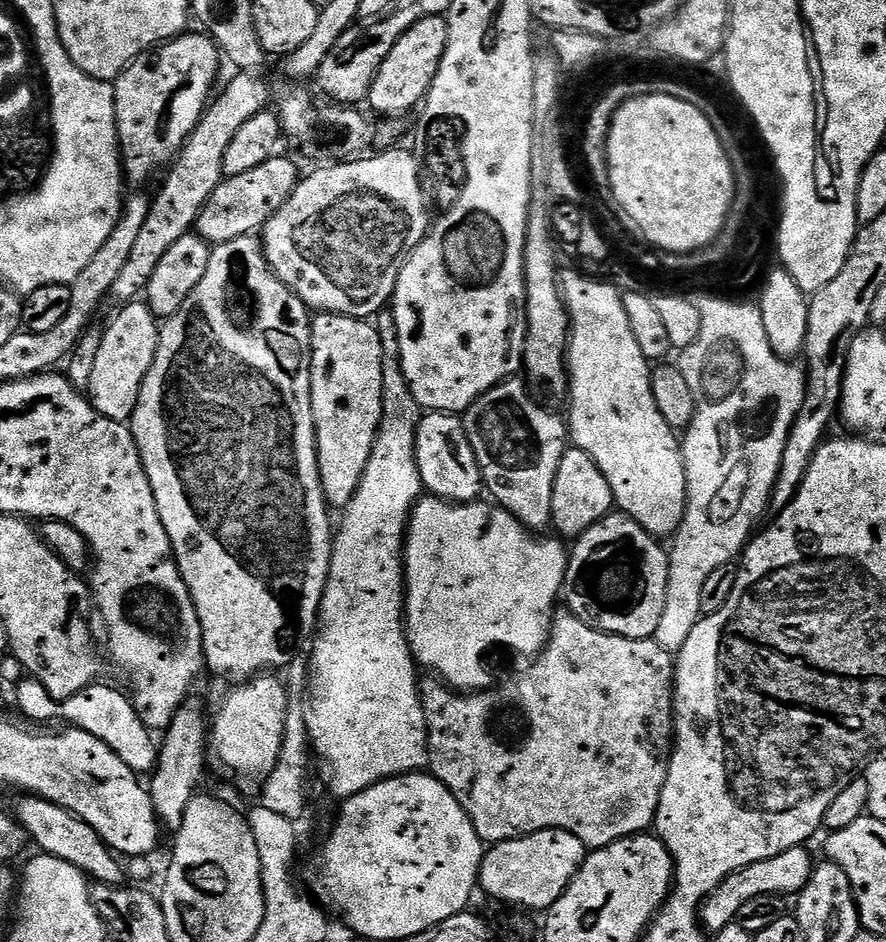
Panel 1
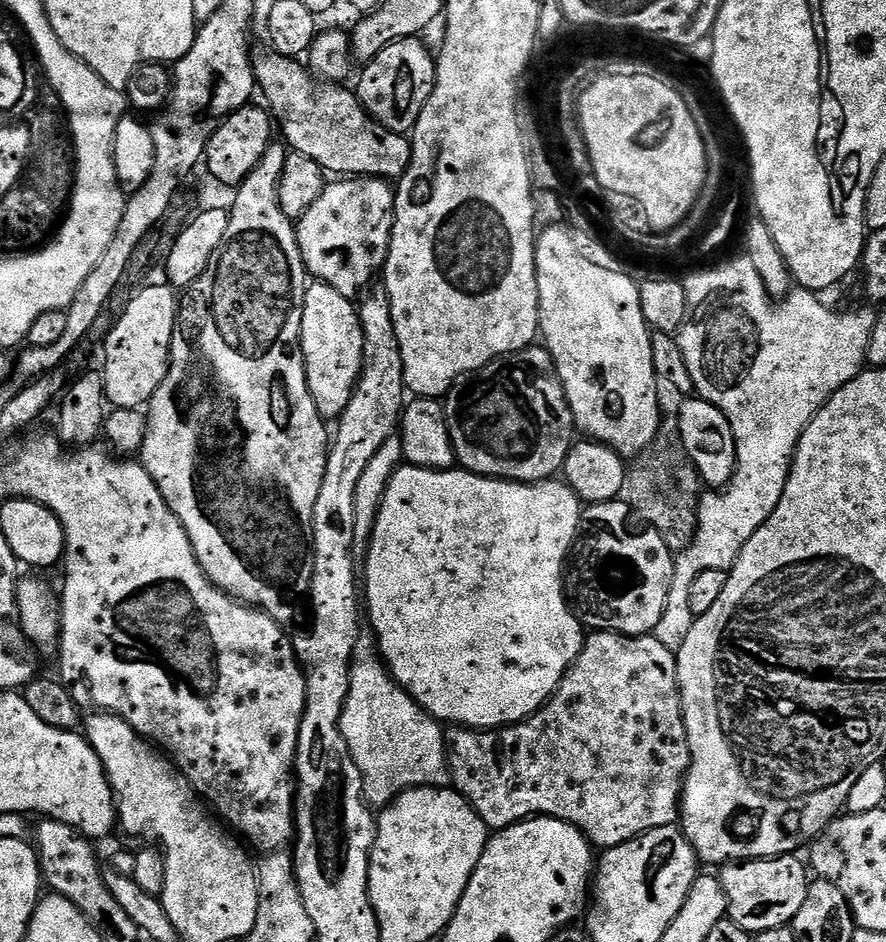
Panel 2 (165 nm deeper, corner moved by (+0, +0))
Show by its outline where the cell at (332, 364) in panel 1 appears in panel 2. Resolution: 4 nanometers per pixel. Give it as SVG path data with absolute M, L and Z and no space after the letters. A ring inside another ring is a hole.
M309 283L302 302L300 345L316 408L325 418L338 418L350 402L364 365L364 335L357 305L349 297L338 294L334 286Z

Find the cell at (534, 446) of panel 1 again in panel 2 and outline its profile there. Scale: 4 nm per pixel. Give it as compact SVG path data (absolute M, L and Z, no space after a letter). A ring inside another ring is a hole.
M543 346L524 348L482 366L469 376L458 378L448 395L443 397L442 407L459 467L465 472L492 476L496 480L537 484L540 480L553 479L563 469L578 432L560 376L556 373L556 364Z

